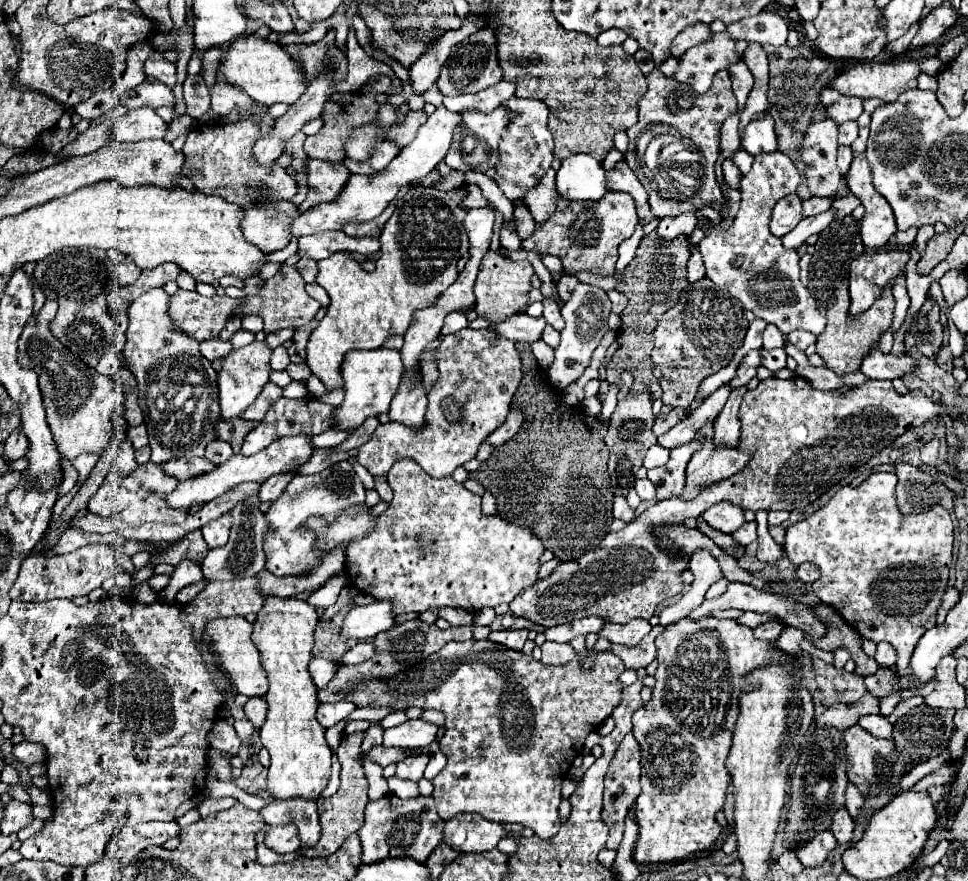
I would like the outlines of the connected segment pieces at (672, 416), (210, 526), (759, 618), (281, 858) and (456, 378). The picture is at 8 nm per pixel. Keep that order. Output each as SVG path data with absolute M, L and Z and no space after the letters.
M675 407L675 409L671 409L669 413L657 415L657 417L655 417L655 423L653 423L653 433L655 433L657 437L663 435L663 433L667 433L667 431L669 431L671 427L675 427L685 415L687 415L687 411L681 409L681 407Z
M223 515L223 517L215 519L213 523L207 523L207 525L201 529L201 531L203 531L203 539L205 539L205 543L209 545L209 549L223 547L223 545L229 541L229 527L231 527L229 515Z
M745 613L743 617L739 617L739 621L741 623L745 623L747 627L759 627L761 623L767 623L767 621L779 621L779 619L775 619L773 615L757 615L757 613Z
M263 843L257 845L257 859L262 865L272 865L275 863L292 862L297 858L303 857L299 851L292 852L284 855L277 855L275 851L271 851L269 847L265 847Z
M465 327L459 333L453 335L445 335L441 337L441 345L435 351L437 357L437 369L439 369L439 379L435 381L435 385L429 391L429 405L427 405L427 413L425 413L425 427L411 429L405 427L403 423L385 423L379 425L377 431L371 435L371 439L361 445L357 461L371 473L371 475L387 475L387 471L403 457L411 457L415 459L431 477L447 477L451 475L459 465L467 463L469 459L475 457L479 445L483 443L483 439L495 431L497 427L503 425L505 417L509 415L509 405L511 399L523 379L521 373L521 359L519 353L515 349L513 341L501 339L497 333L493 333L491 329L471 329Z

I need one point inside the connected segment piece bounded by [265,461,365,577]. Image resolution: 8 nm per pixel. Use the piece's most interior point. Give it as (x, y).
(325, 493)

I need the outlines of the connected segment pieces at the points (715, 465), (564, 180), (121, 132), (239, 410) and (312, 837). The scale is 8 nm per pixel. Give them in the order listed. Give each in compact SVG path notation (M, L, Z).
M705 425L697 431L695 439L703 439L705 445L687 465L687 483L683 489L681 499L693 499L701 491L701 487L707 487L709 483L727 479L729 475L735 475L741 471L741 467L749 461L749 455L739 453L737 449L713 449L713 425Z
M569 155L557 171L557 191L571 201L597 201L605 195L605 171L591 155Z
M143 107L141 111L129 111L113 127L113 139L123 143L137 143L147 139L163 139L169 125L157 115L155 109Z
M253 341L247 347L241 349L233 349L225 359L223 359L223 369L219 371L217 377L217 385L219 385L219 405L221 405L221 419L235 419L241 417L245 413L245 409L257 399L257 395L261 393L263 385L269 381L269 357L271 357L271 349L265 343Z
M287 799L287 801L271 801L259 809L267 825L281 825L287 821L295 821L299 827L299 839L303 845L317 843L321 835L319 813L315 801L303 799Z

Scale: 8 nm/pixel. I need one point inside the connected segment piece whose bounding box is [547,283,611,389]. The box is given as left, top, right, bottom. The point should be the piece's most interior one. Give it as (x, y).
(585, 314)

